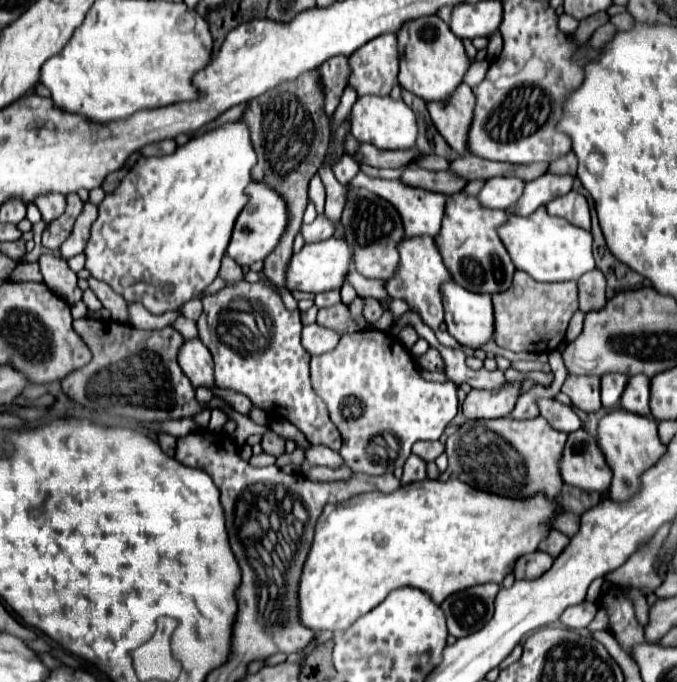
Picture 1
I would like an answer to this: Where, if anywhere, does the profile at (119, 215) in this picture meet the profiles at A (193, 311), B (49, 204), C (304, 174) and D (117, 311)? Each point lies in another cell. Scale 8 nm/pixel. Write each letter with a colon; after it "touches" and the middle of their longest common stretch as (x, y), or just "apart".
A: touches (188, 301)
B: apart
C: touches (252, 146)
D: touches (111, 289)

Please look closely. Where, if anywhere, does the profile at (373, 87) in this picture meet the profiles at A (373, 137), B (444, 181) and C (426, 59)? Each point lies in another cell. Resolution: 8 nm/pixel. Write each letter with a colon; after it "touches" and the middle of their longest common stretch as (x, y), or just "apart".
A: touches (373, 94)
B: apart
C: touches (397, 57)

